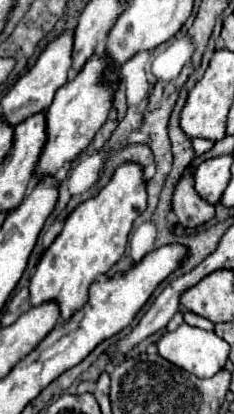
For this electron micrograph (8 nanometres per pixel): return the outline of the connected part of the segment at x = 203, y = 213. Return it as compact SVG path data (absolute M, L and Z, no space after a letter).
M190 169L184 171L182 179L176 185L176 191L172 197L172 211L176 213L178 223L186 229L204 225L214 217L214 205L202 201L194 191L194 179Z

